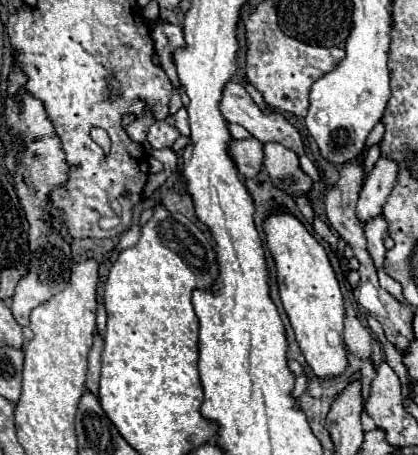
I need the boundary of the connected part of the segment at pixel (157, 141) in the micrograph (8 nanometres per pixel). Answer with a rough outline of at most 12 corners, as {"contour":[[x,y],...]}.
{"contour":[[173,115],[151,125],[147,141],[155,149],[171,147],[179,131]]}

